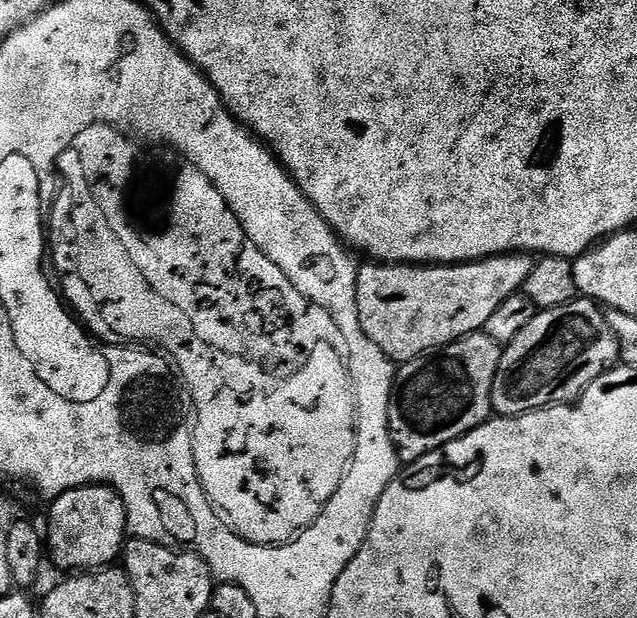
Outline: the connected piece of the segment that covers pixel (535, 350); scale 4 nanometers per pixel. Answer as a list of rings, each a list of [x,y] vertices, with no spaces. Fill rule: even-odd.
[[[578,296],[576,301],[563,307],[542,309],[505,346],[491,387],[493,413],[499,417],[518,417],[536,409],[547,409],[551,405],[573,403],[585,392],[585,388],[614,368],[619,361],[617,340],[605,318],[606,310],[595,300]]]

